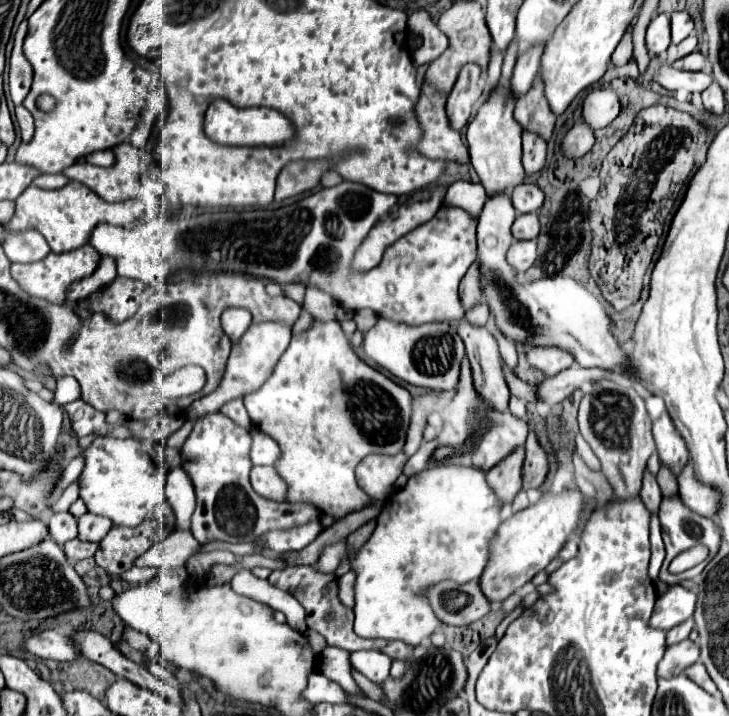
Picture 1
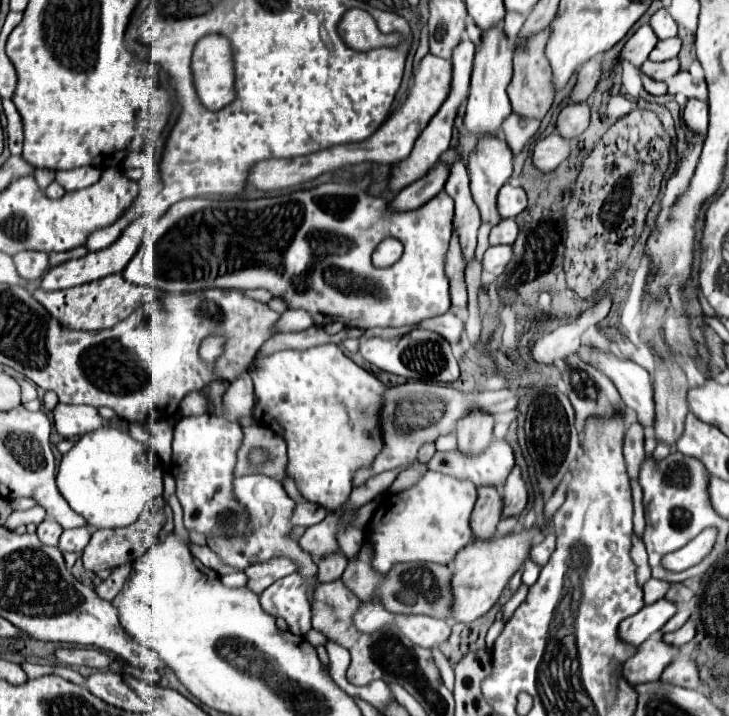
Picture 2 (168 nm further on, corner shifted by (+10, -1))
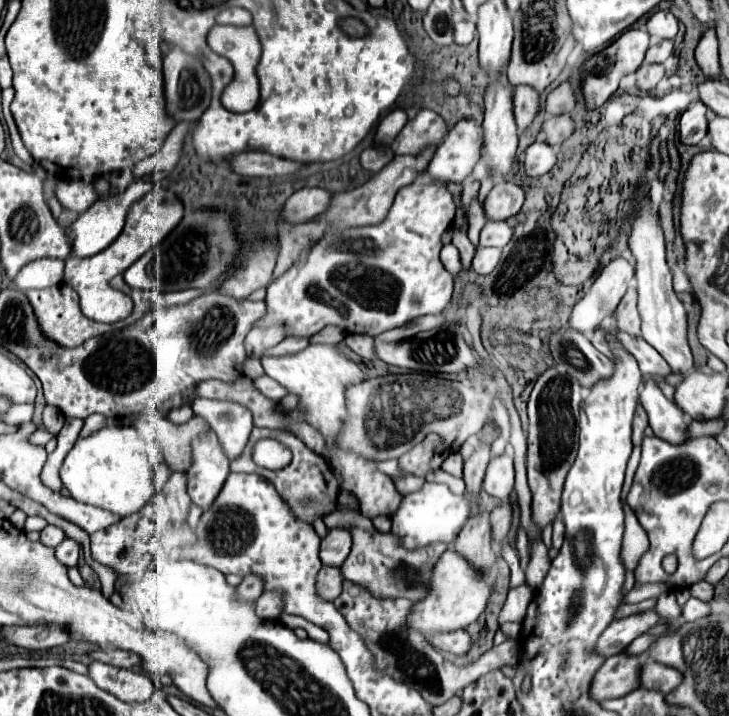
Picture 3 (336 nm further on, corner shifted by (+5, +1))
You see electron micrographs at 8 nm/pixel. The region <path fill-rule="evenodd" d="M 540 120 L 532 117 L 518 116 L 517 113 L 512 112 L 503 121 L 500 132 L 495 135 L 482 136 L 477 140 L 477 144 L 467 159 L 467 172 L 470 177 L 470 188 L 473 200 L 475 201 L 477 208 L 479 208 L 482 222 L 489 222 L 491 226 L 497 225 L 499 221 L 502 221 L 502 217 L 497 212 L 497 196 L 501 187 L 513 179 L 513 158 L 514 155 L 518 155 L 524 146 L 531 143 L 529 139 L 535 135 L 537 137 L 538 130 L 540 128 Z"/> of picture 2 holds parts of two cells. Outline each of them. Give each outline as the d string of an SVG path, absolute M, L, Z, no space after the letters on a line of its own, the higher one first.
M512 112L503 121L501 131L507 140L509 148L514 155L518 155L524 146L531 143L529 139L535 135L537 137L540 128L540 120L532 117L518 116Z
M502 131L495 135L482 136L477 140L477 144L467 159L467 172L470 177L470 188L473 200L479 208L482 222L489 222L491 226L502 221L502 217L497 212L497 196L501 187L513 179L513 158L511 148Z

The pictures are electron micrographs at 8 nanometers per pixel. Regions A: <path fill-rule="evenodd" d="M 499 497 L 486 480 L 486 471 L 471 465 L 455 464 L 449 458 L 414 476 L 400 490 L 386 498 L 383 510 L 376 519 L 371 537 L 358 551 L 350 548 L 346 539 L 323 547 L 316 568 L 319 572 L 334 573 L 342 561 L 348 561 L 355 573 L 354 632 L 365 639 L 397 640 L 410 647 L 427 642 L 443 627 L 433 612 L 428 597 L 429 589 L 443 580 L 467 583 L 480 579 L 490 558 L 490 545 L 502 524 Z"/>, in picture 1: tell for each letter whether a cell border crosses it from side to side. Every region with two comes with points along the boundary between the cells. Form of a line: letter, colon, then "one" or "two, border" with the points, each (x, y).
A: one

